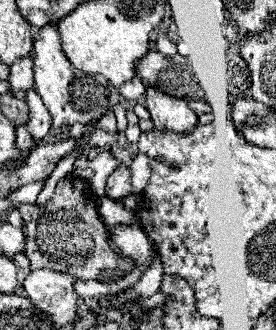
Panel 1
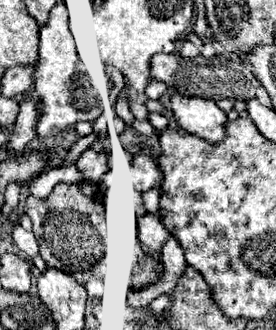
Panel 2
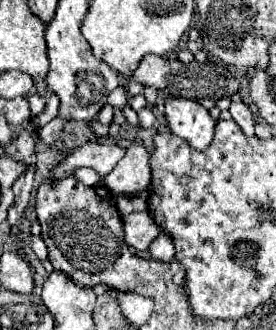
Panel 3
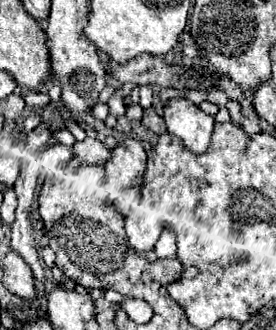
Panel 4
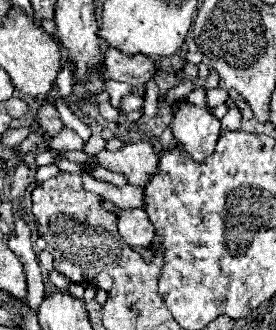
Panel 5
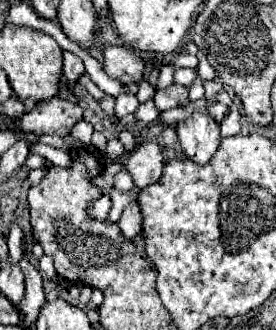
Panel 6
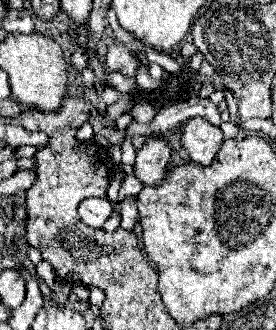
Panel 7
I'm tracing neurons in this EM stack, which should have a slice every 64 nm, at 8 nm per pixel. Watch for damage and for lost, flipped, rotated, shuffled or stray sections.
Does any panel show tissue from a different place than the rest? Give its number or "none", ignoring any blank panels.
none

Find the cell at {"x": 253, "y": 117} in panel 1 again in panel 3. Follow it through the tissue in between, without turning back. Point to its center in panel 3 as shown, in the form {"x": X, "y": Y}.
{"x": 242, "y": 115}

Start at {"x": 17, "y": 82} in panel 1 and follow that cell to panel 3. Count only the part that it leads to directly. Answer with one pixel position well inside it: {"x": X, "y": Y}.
{"x": 11, "y": 84}

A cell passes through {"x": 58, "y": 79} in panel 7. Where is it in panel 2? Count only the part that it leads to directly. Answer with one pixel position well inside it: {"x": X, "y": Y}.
{"x": 2, "y": 26}

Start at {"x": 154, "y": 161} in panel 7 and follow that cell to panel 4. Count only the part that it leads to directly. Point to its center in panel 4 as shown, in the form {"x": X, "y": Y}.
{"x": 126, "y": 166}

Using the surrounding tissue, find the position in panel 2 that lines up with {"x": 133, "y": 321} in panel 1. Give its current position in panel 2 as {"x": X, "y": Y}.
{"x": 156, "y": 319}

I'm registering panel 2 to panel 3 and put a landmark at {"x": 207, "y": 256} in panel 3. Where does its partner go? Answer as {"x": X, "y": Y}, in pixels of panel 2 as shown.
{"x": 216, "y": 255}

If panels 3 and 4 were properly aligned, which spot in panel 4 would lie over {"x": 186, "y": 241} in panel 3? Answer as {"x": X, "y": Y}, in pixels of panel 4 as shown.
{"x": 191, "y": 241}

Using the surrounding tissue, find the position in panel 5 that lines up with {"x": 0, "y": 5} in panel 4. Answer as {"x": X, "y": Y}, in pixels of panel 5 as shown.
{"x": 4, "y": 7}

